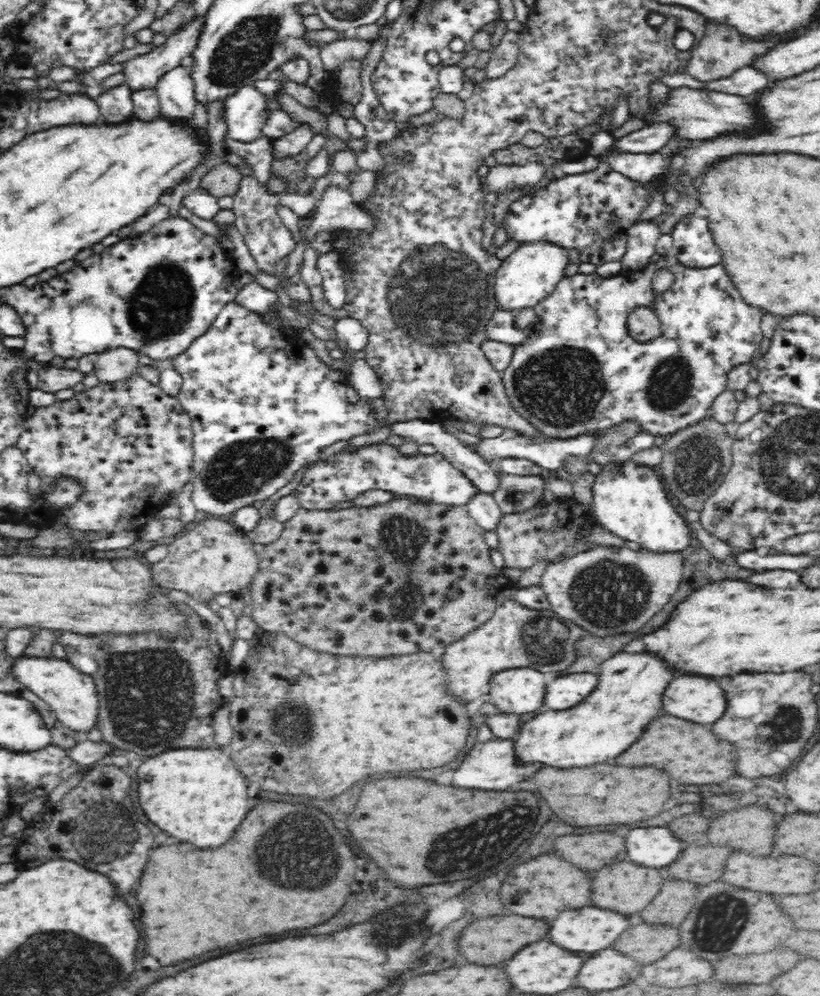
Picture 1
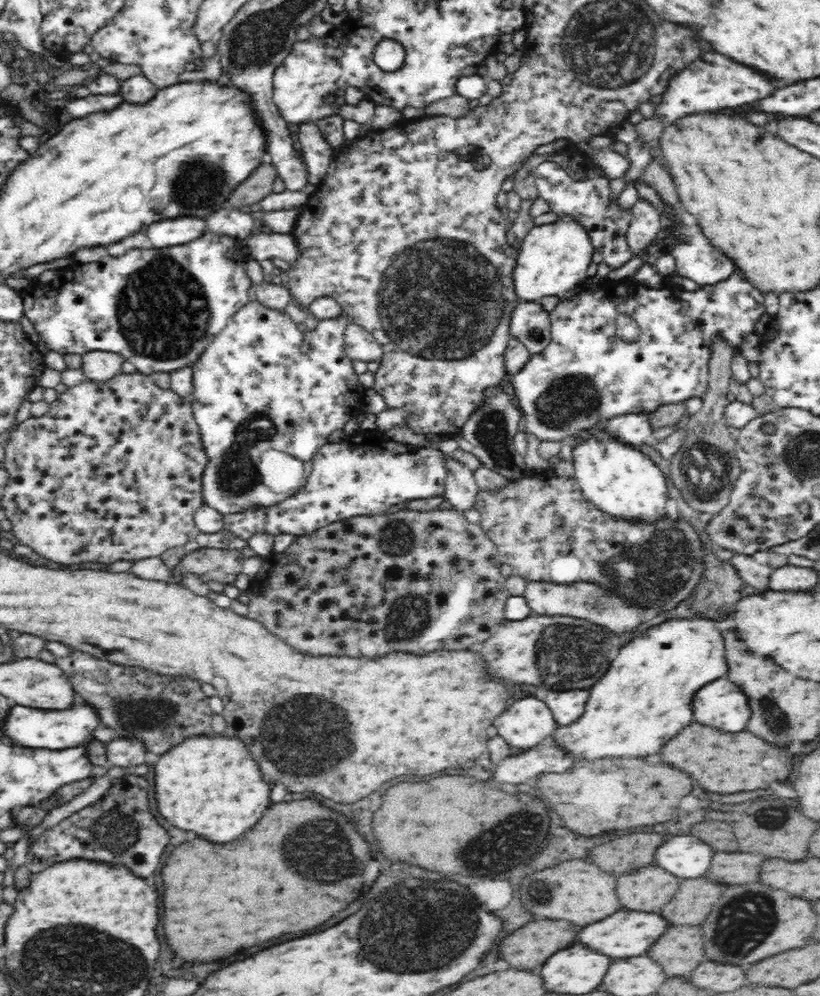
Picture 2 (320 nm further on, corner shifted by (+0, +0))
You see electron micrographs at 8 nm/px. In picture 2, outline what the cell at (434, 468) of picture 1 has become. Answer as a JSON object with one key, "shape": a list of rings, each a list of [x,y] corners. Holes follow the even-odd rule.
{"shape":[[[363,430],[345,437],[338,443],[327,442],[316,451],[316,454],[312,455],[305,486],[301,490],[272,506],[255,507],[224,515],[223,529],[247,541],[251,534],[260,531],[268,531],[274,535],[286,533],[296,537],[311,533],[338,519],[388,512],[388,508],[405,500],[444,497],[446,474],[448,474],[446,462],[450,456],[444,454],[435,443],[417,449],[408,447],[406,452],[392,452],[390,446],[391,438],[386,433],[380,433],[379,430]]]}

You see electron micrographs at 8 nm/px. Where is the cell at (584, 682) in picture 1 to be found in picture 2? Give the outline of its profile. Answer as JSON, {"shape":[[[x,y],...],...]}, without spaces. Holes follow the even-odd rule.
{"shape":[[[562,690],[562,692],[548,692],[544,696],[544,701],[558,724],[568,724],[580,718],[584,712],[584,704],[588,700],[588,690]]]}

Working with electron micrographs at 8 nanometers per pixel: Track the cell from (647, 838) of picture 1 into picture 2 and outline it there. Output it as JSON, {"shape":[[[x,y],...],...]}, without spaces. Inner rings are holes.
{"shape":[[[672,835],[656,848],[654,862],[678,878],[698,878],[706,872],[712,852],[694,835]]]}

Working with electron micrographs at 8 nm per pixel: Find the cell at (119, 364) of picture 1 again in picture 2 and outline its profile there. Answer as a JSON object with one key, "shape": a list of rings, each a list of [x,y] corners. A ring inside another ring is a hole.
{"shape":[[[92,351],[82,355],[82,370],[87,380],[106,382],[120,374],[125,358],[118,353]]]}

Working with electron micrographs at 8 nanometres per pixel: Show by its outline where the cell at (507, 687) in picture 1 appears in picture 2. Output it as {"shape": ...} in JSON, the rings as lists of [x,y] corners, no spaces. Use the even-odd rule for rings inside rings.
{"shape":[[[524,696],[508,706],[494,724],[512,746],[530,749],[551,736],[556,719],[543,698]]]}

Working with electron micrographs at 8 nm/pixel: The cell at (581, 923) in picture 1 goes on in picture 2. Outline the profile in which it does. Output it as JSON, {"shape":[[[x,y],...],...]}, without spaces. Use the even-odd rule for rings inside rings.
{"shape":[[[618,910],[598,922],[592,922],[584,926],[576,940],[584,944],[586,948],[604,954],[608,958],[628,958],[628,956],[640,956],[644,950],[666,930],[666,922],[658,914],[648,914],[648,912],[638,912],[638,910]]]}

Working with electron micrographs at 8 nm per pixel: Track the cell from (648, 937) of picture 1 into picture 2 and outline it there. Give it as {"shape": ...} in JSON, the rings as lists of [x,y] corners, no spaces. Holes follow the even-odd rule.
{"shape":[[[670,926],[646,954],[662,966],[664,974],[680,977],[704,960],[702,948],[698,926]]]}

